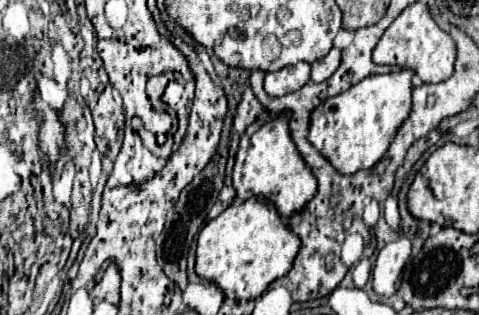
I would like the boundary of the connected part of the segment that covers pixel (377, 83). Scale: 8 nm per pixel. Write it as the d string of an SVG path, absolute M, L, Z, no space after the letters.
M411 69L369 75L351 89L321 101L311 113L307 139L341 175L353 175L361 169L373 167L385 155L401 123L409 117L413 89L411 77Z

